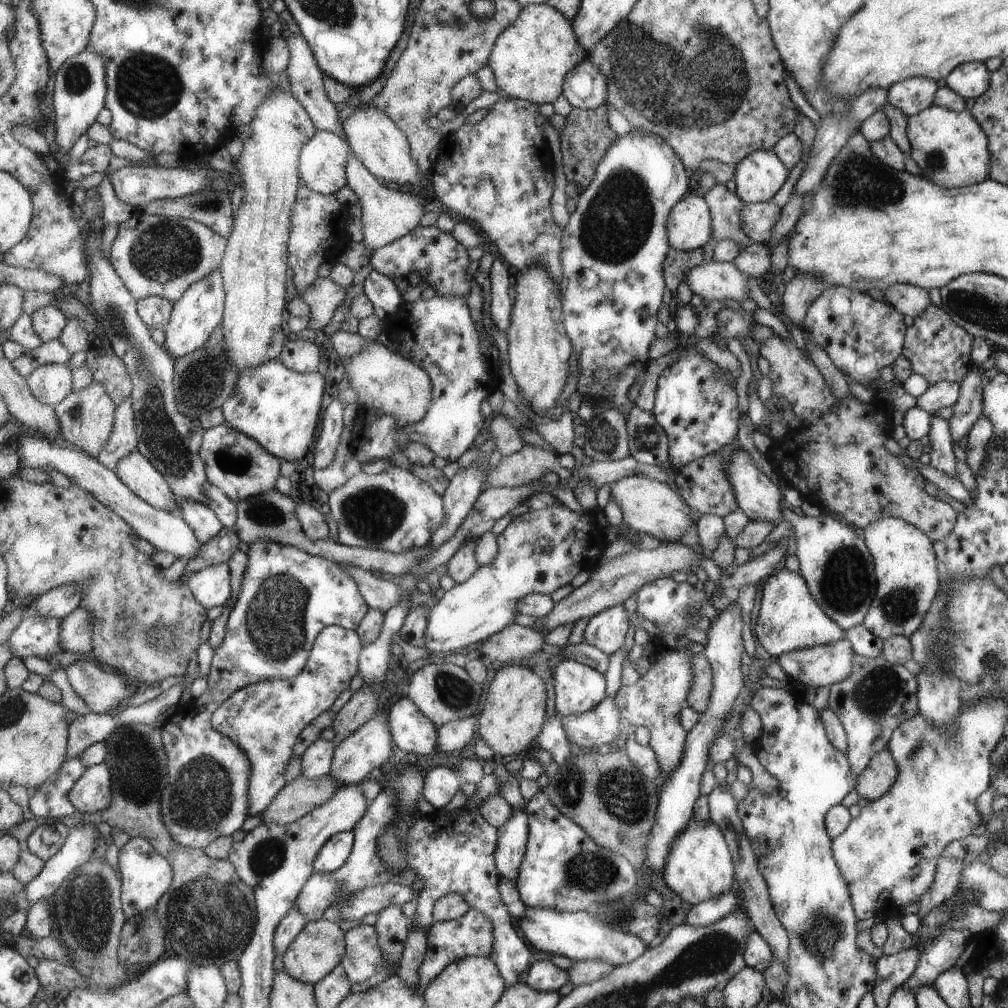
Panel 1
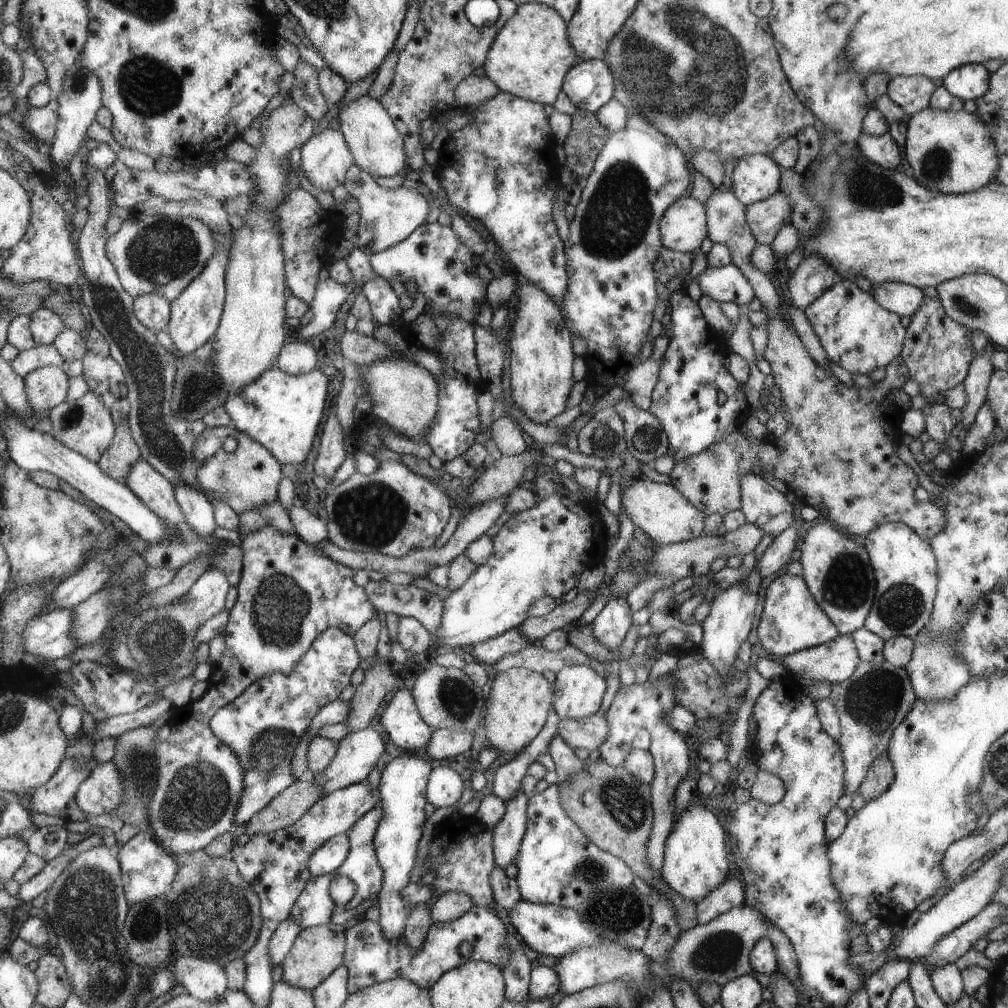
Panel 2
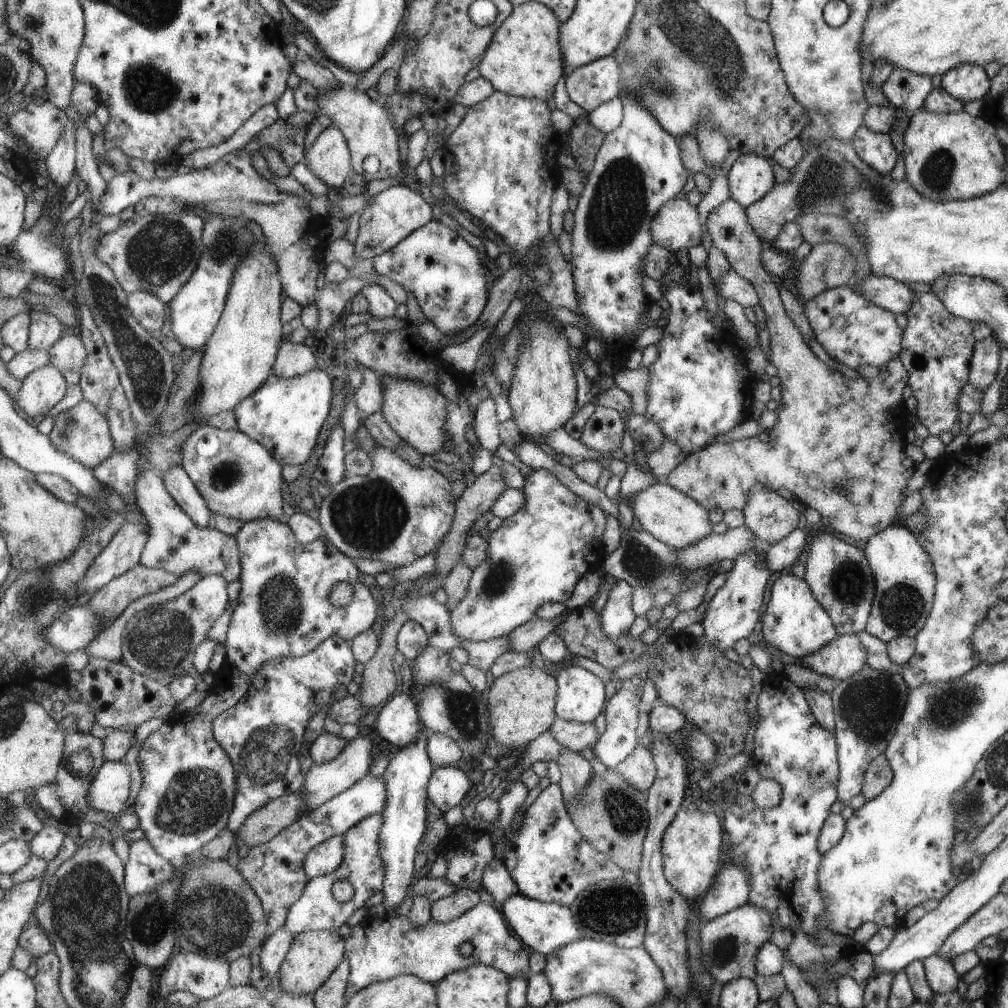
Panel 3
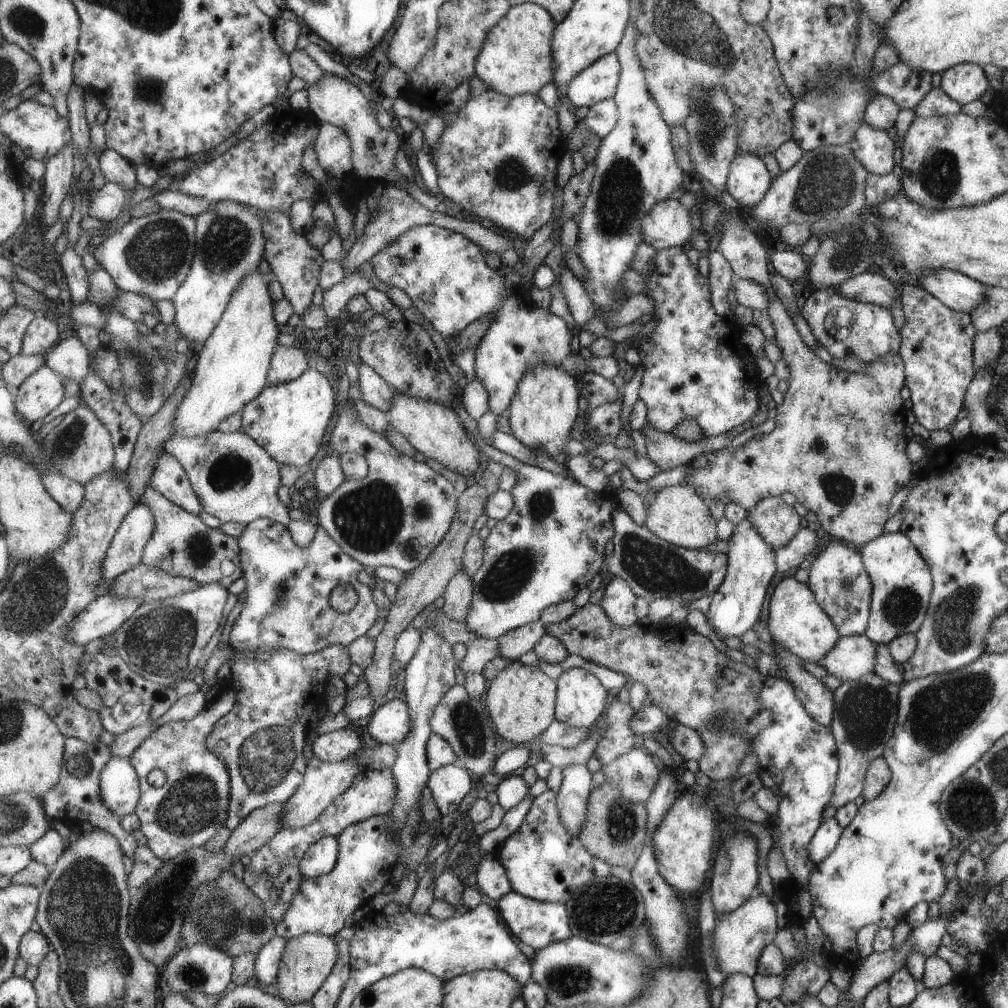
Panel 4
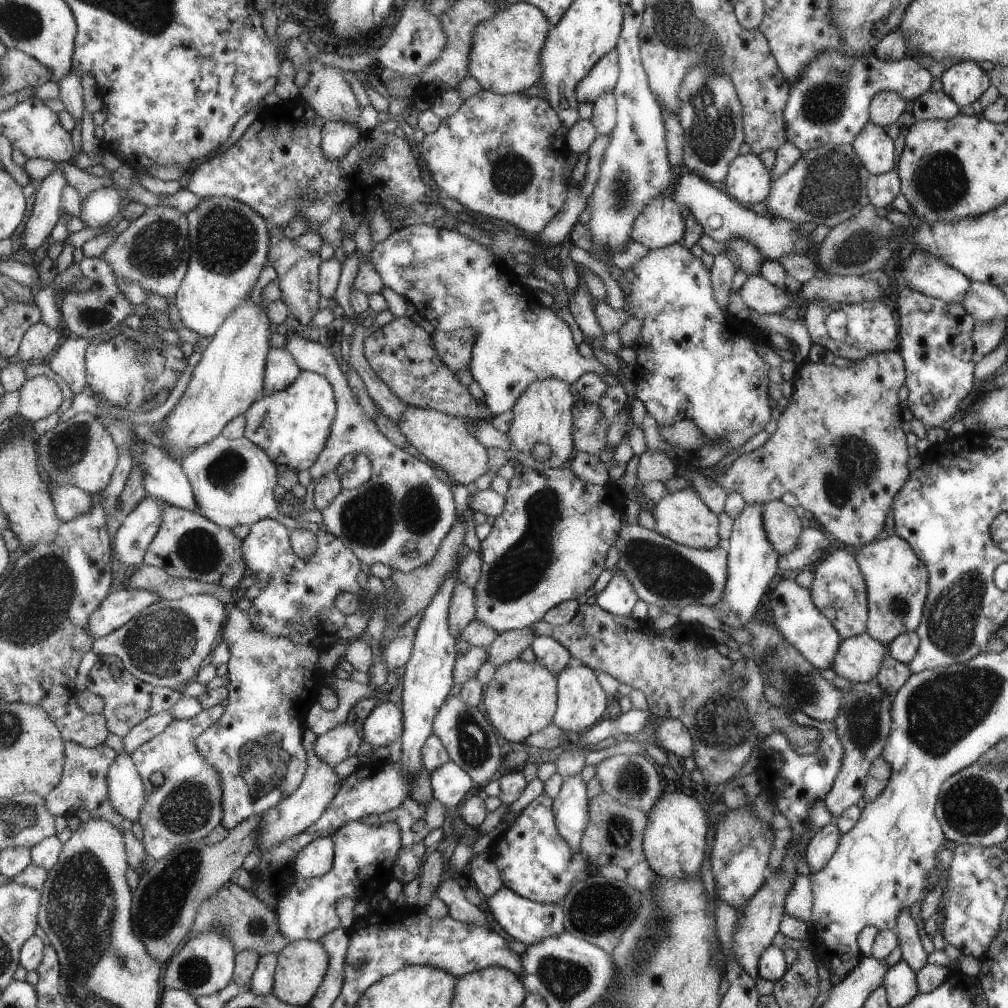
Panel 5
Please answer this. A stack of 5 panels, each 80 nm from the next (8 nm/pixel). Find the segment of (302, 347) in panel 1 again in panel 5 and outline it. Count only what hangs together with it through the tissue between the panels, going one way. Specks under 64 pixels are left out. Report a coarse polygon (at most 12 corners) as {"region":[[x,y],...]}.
{"region":[[285,347],[266,361],[264,396],[289,388],[303,371]]}

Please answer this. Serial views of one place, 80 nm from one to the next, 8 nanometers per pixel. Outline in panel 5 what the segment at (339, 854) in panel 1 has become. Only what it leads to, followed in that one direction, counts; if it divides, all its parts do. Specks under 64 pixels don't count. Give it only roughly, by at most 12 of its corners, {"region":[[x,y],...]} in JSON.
{"region":[[333,837],[309,843],[296,858],[297,878],[334,867]]}

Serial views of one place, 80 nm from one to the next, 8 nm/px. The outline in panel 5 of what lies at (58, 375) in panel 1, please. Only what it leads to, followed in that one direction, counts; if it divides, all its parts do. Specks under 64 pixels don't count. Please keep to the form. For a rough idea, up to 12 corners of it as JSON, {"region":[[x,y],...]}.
{"region":[[47,376],[21,387],[18,414],[30,424],[65,402]]}

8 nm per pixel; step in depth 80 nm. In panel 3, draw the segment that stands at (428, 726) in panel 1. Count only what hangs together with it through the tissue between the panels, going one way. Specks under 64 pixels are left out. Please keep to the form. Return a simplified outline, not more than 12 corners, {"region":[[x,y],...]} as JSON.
{"region":[[412,694],[394,696],[374,723],[402,749],[425,731]]}

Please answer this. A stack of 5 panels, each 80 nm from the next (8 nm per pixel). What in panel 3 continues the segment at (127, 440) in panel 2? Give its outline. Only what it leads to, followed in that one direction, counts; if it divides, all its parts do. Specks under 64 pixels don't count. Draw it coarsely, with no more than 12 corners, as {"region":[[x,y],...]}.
{"region":[[138,447],[95,468],[107,490],[138,504]]}

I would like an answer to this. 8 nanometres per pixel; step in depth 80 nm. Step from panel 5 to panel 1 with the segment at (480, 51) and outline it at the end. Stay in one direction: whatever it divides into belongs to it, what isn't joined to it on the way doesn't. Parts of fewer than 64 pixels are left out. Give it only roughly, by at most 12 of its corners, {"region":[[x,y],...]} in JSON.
{"region":[[527,5],[488,66],[505,94],[539,105],[564,94],[586,58],[574,24]]}

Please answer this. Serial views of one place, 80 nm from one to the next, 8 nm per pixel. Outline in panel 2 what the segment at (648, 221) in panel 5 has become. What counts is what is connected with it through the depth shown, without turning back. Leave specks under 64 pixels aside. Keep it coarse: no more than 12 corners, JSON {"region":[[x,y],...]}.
{"region":[[691,197],[666,208],[662,246],[690,253],[706,237],[706,207]]}

